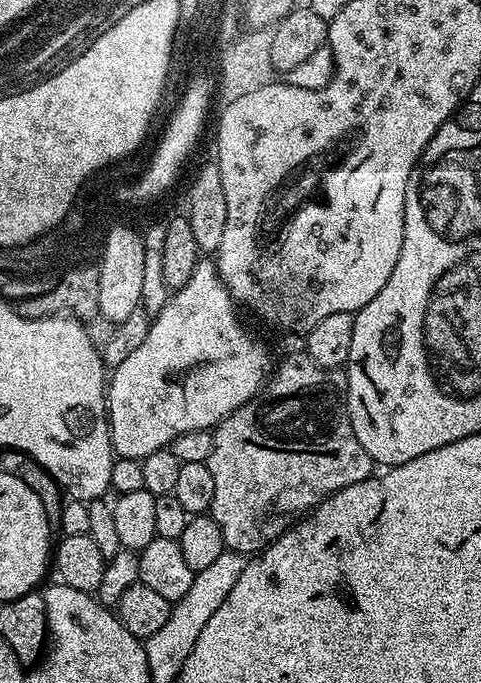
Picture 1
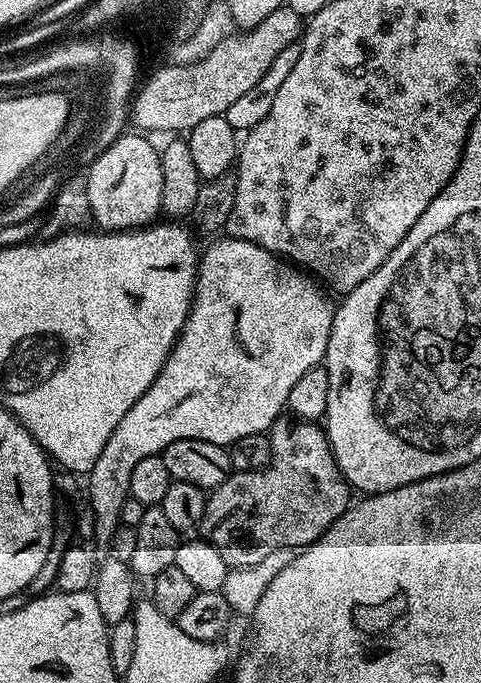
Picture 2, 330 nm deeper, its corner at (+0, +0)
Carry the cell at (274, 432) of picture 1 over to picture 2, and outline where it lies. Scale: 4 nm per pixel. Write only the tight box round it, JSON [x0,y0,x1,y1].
[198,419,350,569]

